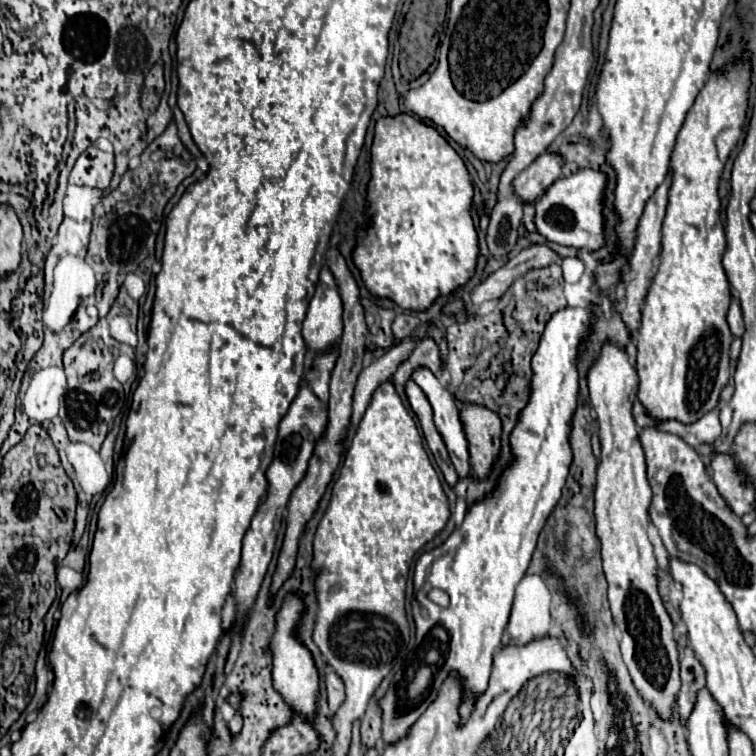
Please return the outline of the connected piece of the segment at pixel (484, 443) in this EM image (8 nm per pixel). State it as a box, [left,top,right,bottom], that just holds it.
[460,402,500,478]

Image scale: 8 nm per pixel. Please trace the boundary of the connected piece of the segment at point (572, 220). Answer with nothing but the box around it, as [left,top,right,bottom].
[534,168,606,250]

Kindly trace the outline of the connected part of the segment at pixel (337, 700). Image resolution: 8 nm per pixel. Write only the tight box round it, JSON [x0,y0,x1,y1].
[326,670,344,712]

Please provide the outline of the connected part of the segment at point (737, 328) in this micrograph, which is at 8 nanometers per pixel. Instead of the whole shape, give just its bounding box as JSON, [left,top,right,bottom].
[728,302,744,336]

